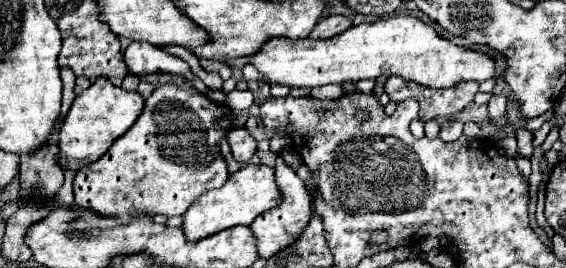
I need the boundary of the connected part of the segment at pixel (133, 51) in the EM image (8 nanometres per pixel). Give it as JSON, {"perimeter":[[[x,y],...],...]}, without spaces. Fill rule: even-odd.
{"perimeter":[[[133,41],[127,49],[125,49],[125,65],[133,75],[141,75],[141,73],[171,73],[171,75],[181,75],[187,83],[193,85],[193,89],[197,89],[199,93],[207,95],[209,87],[193,75],[193,71],[189,69],[189,65],[185,61],[181,61],[179,57],[169,55],[167,51],[151,45],[151,43],[139,43]]]}

